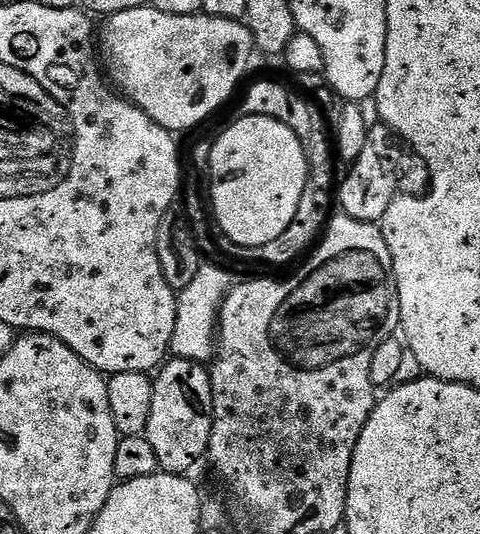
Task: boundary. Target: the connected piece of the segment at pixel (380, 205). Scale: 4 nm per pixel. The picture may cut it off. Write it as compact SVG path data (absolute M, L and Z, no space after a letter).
M379 124L370 127L368 140L364 140L364 149L349 167L350 175L341 179L336 190L336 202L341 213L352 216L361 222L381 223L384 212L394 199L399 197L398 181L406 174L410 166L412 151L391 126Z

